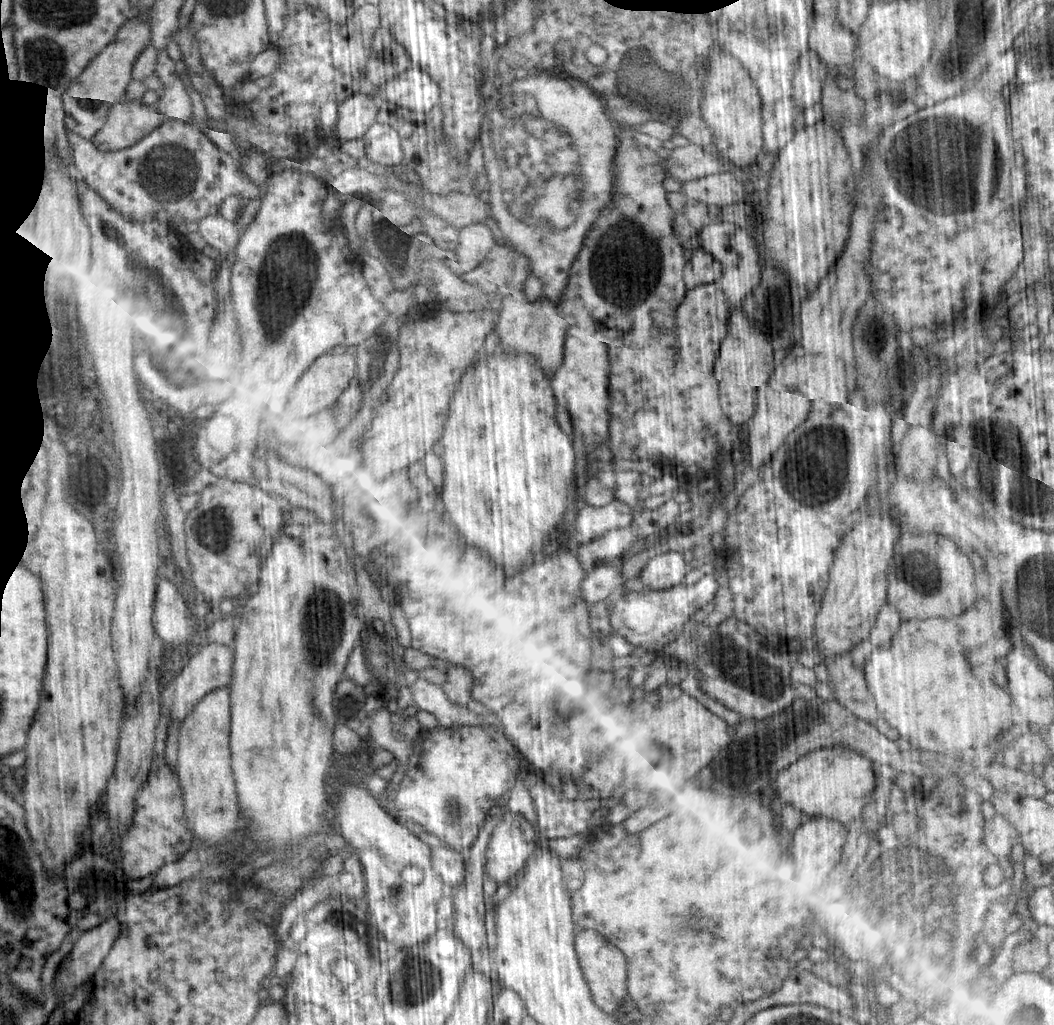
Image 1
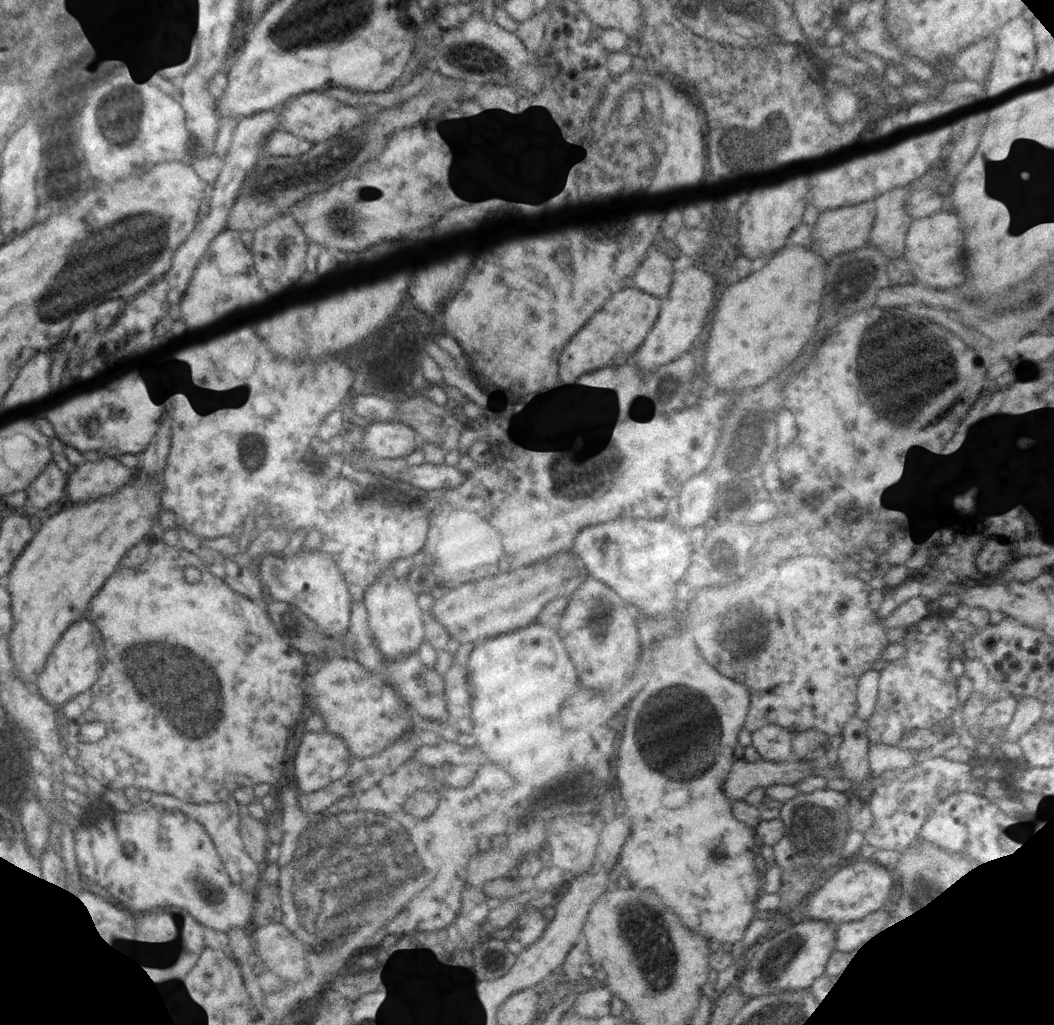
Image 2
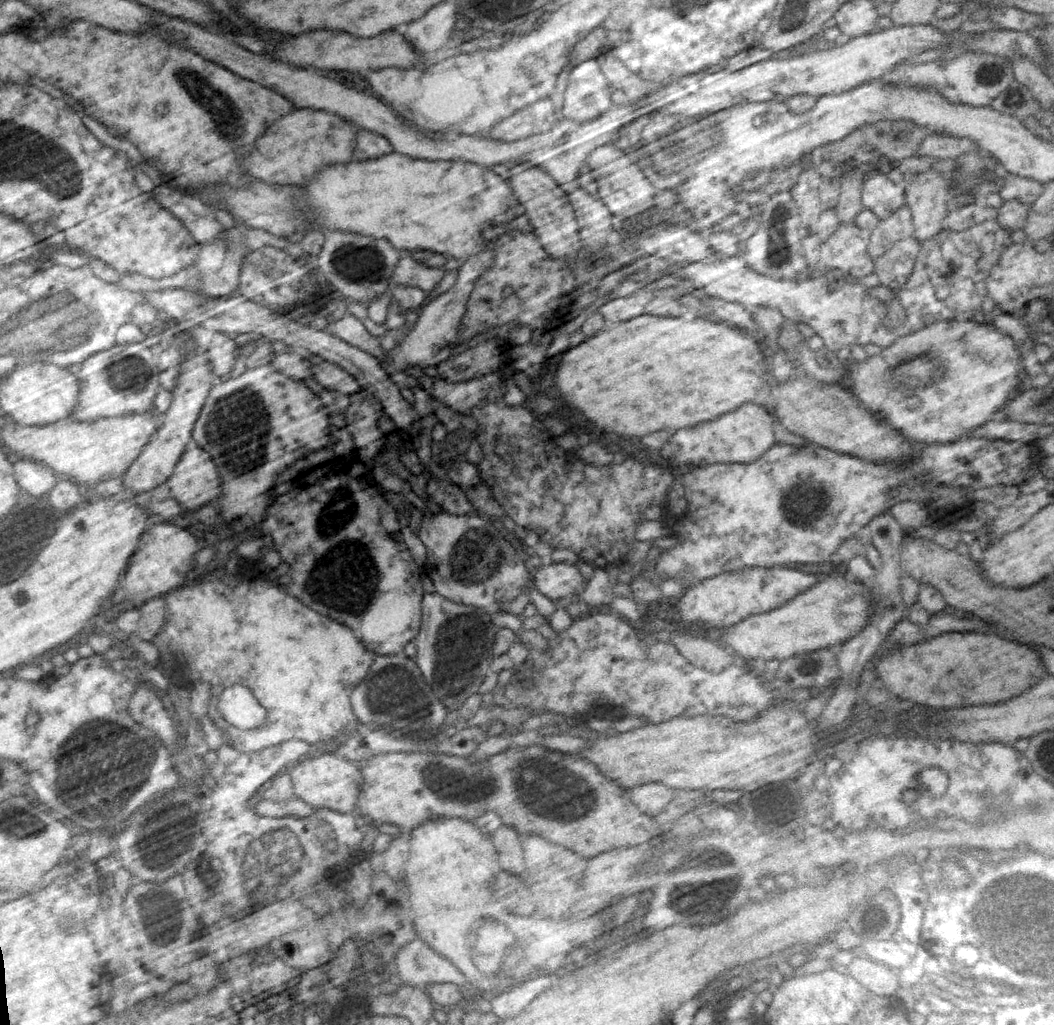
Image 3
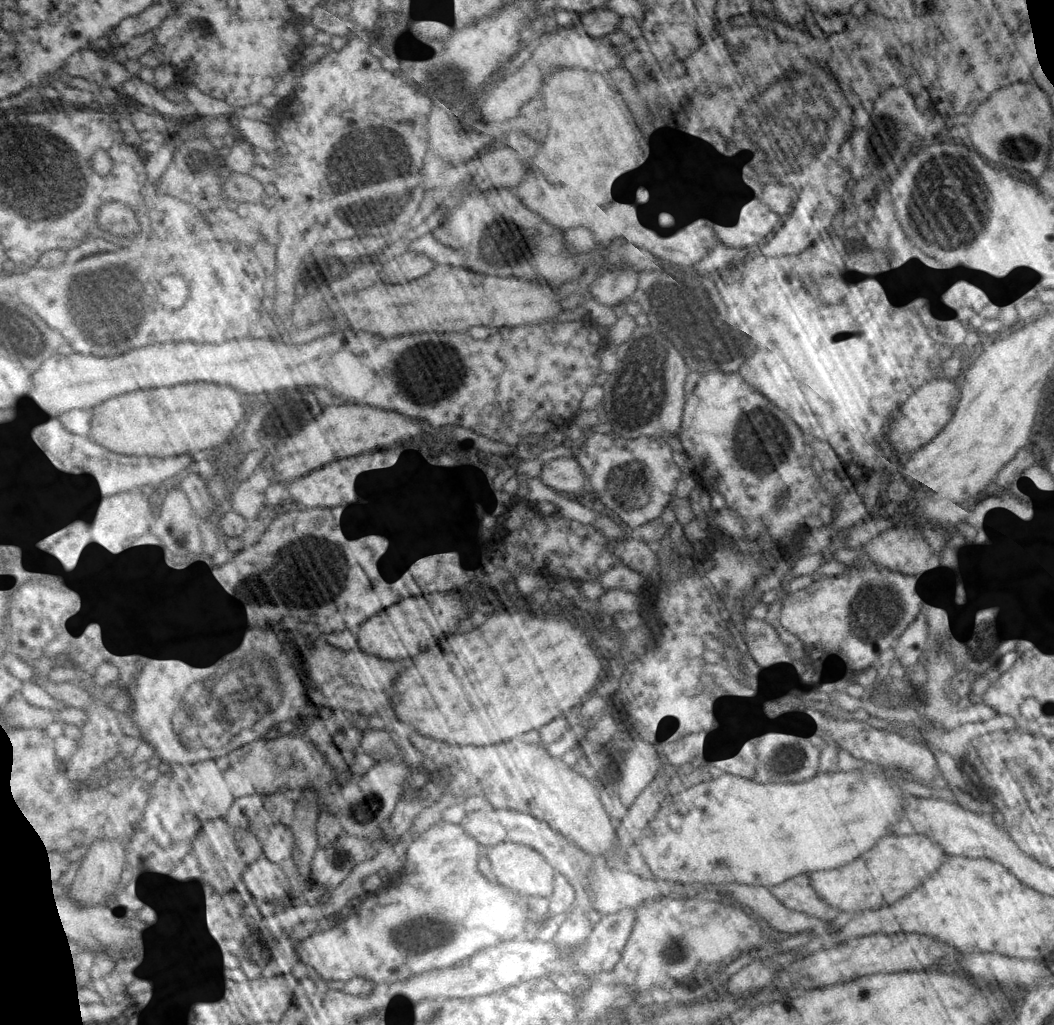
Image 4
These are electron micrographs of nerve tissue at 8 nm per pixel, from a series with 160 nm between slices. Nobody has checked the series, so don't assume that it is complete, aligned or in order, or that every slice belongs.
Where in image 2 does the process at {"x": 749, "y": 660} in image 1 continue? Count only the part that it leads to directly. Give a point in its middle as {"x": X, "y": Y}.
{"x": 394, "y": 617}

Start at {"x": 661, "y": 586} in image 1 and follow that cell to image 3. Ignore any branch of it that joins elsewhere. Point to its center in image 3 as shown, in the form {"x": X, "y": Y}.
{"x": 557, "y": 583}

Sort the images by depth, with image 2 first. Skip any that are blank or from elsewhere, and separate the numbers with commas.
2, 1, 4, 3

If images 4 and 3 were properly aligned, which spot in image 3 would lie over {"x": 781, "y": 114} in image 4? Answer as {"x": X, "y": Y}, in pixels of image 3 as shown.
{"x": 259, "y": 880}

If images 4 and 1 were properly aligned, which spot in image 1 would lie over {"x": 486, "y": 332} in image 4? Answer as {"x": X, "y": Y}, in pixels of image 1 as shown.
{"x": 834, "y": 531}

